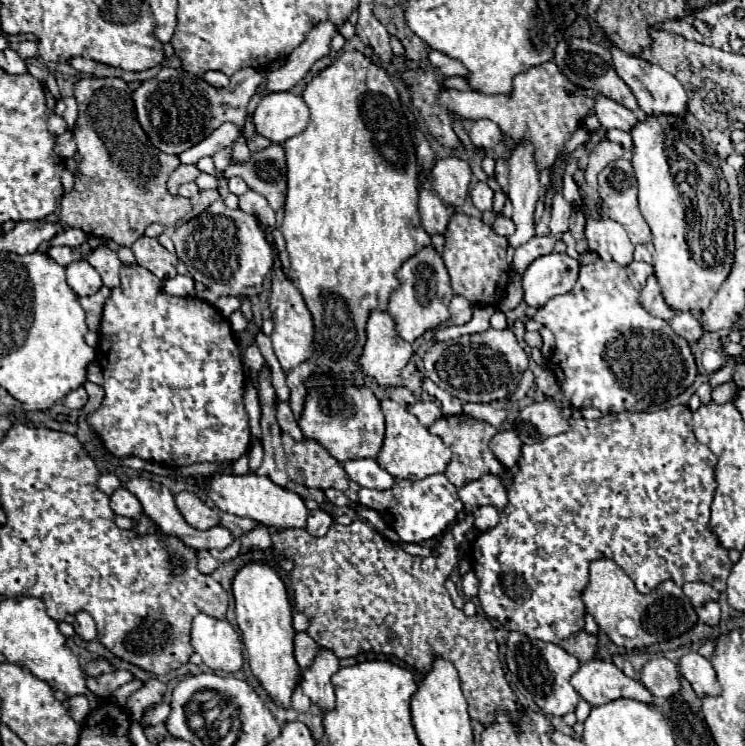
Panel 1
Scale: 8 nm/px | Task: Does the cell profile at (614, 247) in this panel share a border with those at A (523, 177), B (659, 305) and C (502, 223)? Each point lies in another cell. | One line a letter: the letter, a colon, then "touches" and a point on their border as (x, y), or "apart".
A: apart
B: apart
C: apart

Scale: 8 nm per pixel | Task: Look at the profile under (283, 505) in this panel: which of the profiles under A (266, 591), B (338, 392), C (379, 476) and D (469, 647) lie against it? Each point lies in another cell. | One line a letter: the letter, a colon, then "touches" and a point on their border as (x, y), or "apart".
A: apart
B: apart
C: apart
D: touches (294, 527)

